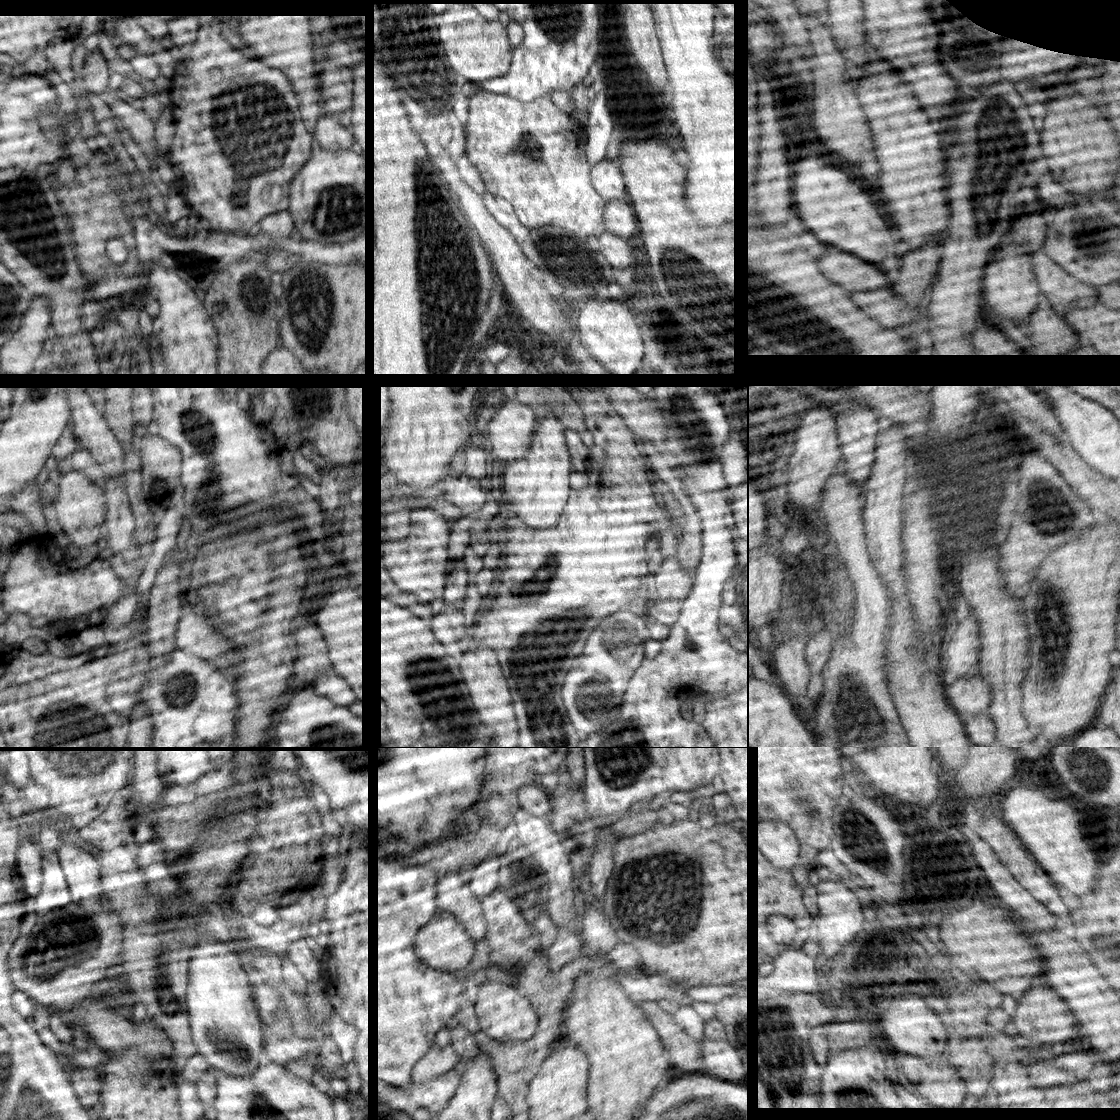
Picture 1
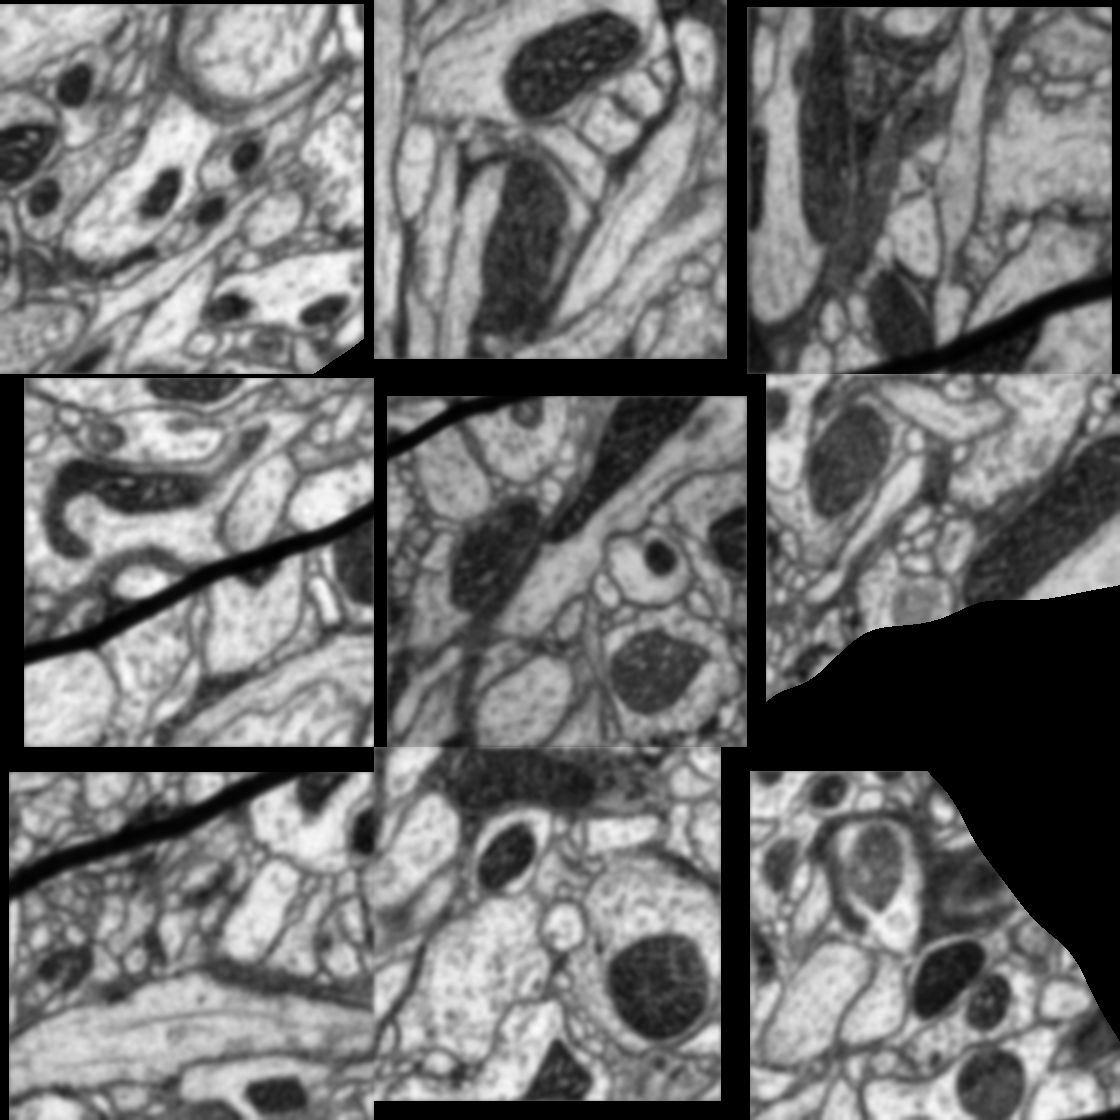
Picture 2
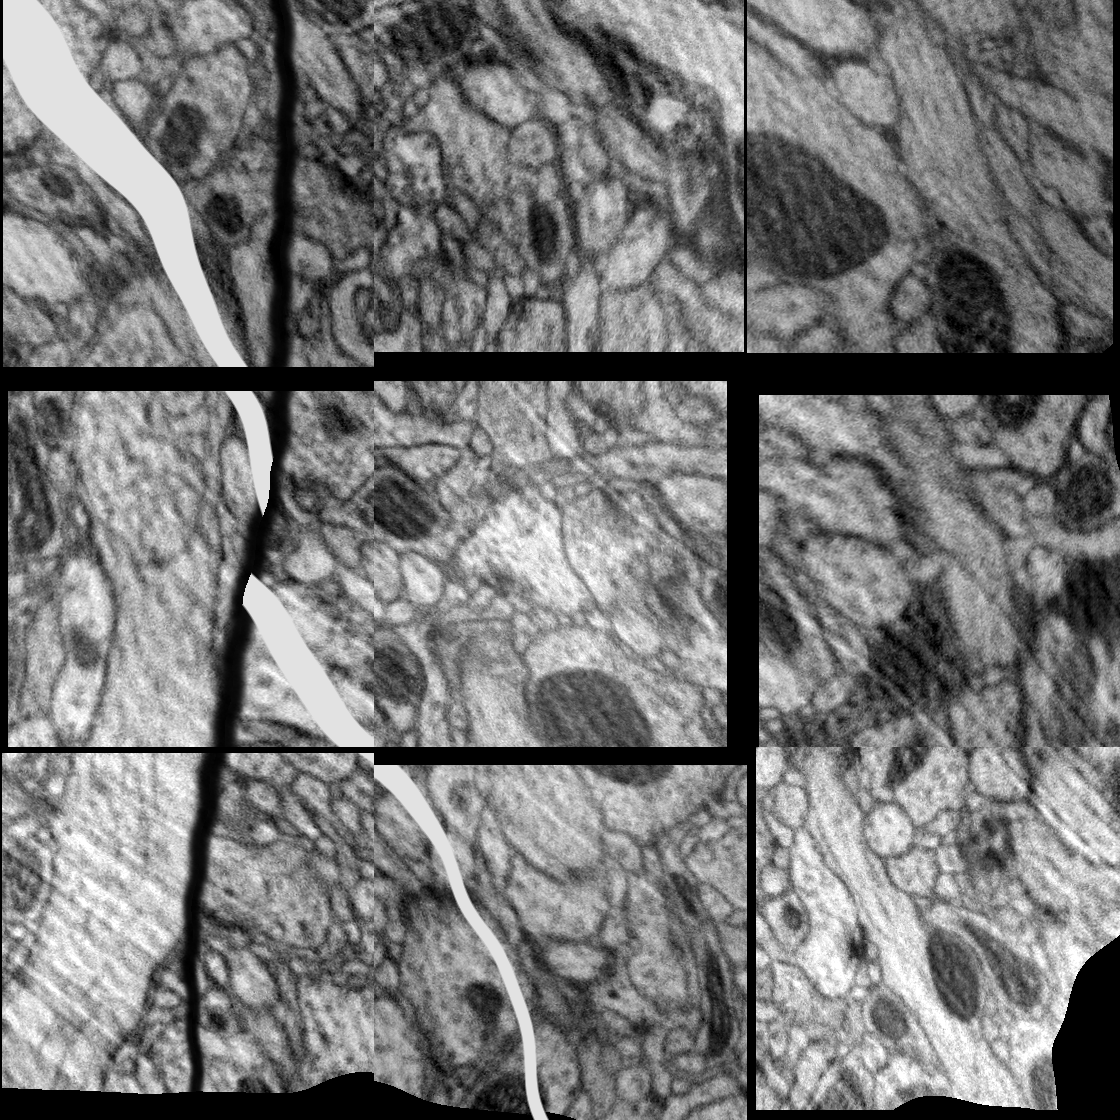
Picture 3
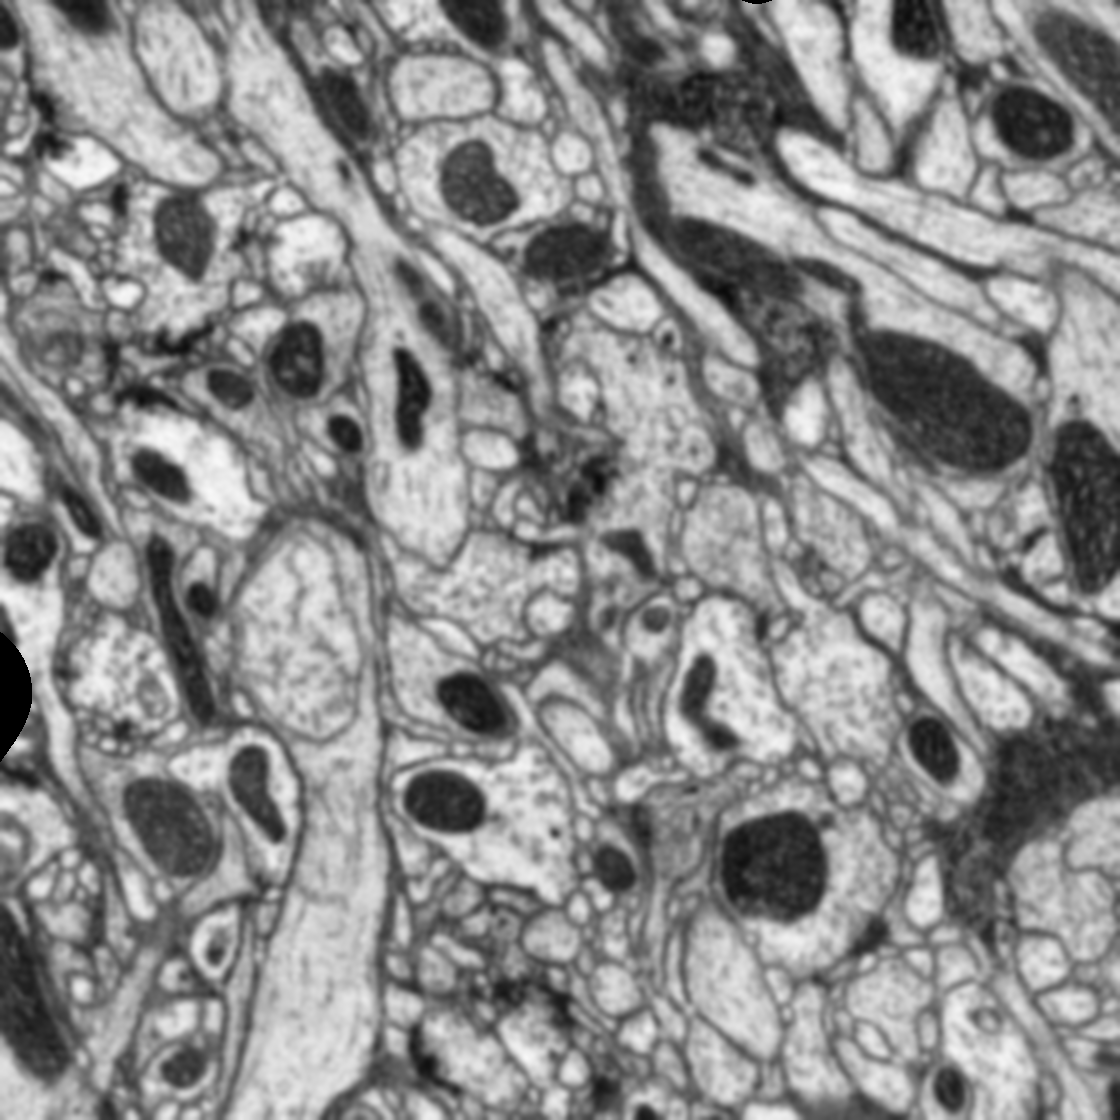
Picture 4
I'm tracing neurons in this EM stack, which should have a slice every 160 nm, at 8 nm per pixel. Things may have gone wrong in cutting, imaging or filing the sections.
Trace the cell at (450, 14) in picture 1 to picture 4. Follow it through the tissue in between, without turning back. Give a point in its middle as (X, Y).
(420, 88)

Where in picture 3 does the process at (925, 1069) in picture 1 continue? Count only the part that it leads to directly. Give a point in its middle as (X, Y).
(916, 873)

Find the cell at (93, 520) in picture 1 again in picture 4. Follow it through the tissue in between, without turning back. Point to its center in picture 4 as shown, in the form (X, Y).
(113, 578)

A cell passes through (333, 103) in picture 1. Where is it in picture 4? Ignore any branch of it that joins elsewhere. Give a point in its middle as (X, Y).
(259, 157)

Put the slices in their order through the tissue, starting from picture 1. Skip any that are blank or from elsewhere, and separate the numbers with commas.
1, 2, 4, 3

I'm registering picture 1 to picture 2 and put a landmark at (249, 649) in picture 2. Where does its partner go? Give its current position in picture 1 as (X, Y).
(340, 615)

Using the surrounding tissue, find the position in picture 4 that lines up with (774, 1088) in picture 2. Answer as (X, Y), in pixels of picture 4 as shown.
(681, 946)

